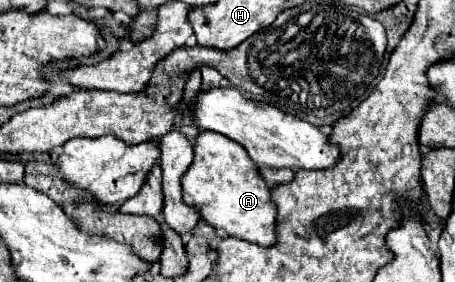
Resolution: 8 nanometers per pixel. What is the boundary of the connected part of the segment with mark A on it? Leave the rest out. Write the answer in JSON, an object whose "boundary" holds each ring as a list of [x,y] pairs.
{"boundary":[[[201,131],[195,137],[195,145],[193,145],[193,163],[187,169],[187,173],[183,175],[183,201],[189,207],[195,207],[201,215],[201,219],[205,223],[209,223],[211,227],[219,227],[225,229],[227,235],[249,241],[249,243],[257,243],[261,247],[269,247],[275,243],[275,215],[277,209],[269,197],[269,187],[267,183],[259,177],[259,169],[255,167],[255,163],[249,159],[247,151],[243,151],[243,147],[219,133],[213,131]]]}

